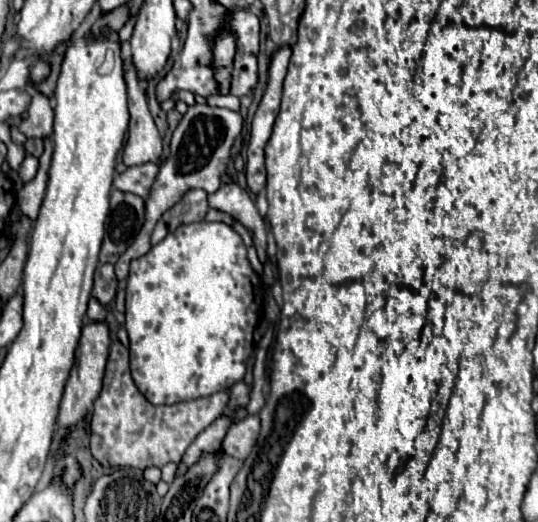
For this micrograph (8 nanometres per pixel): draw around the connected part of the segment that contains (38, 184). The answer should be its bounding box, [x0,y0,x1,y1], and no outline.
[19,138,53,221]

